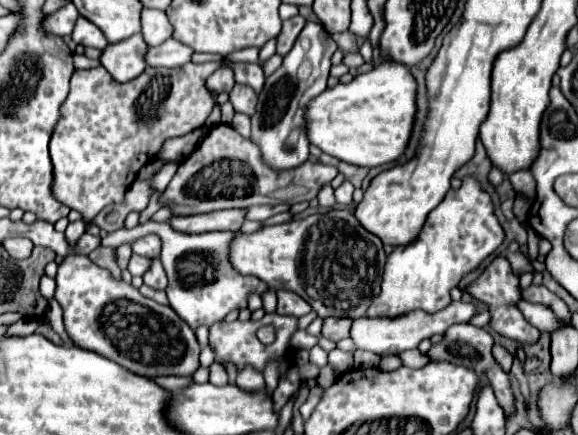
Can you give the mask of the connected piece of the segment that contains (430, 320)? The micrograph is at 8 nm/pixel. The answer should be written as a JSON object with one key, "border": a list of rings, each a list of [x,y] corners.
{"border":[[[454,301],[446,309],[442,309],[438,313],[432,313],[432,315],[424,313],[424,311],[412,311],[408,315],[402,315],[402,317],[396,317],[396,319],[366,319],[366,317],[360,317],[360,319],[354,319],[350,337],[356,343],[356,347],[362,349],[362,351],[370,351],[370,353],[378,353],[378,355],[396,355],[396,353],[402,353],[406,349],[416,349],[422,339],[430,339],[432,335],[444,335],[444,331],[450,325],[466,323],[474,313],[476,313],[474,303]]]}

